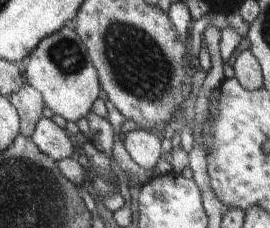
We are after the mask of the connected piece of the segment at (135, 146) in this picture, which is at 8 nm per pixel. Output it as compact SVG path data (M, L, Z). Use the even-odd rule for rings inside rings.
M135 130L125 135L123 144L130 157L146 170L154 170L158 159L161 158L160 149L162 138L148 131Z

